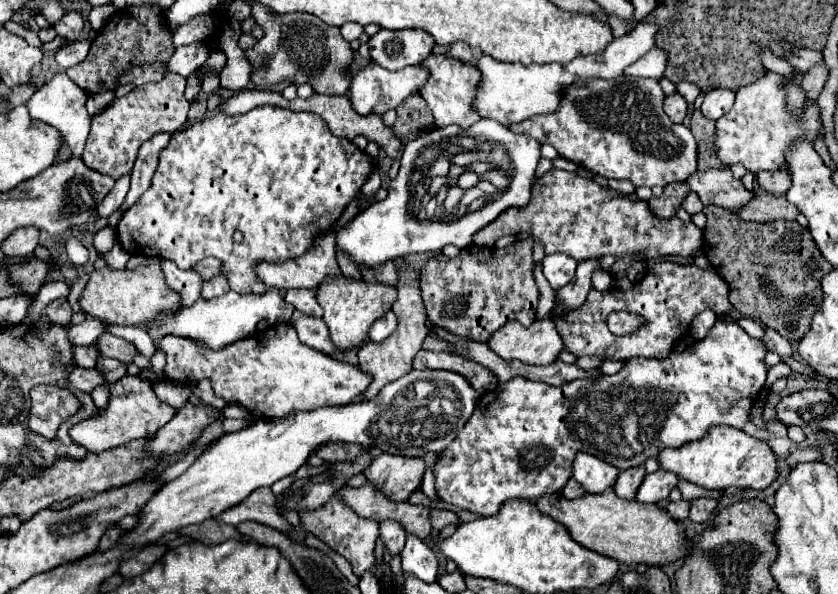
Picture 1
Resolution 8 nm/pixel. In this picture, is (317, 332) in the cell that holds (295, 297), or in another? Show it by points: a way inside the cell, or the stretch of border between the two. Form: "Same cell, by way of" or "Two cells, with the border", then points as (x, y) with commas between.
Two cells, with the border (294, 310), (299, 310), (300, 312), (303, 312), (304, 314), (310, 316), (322, 317)

